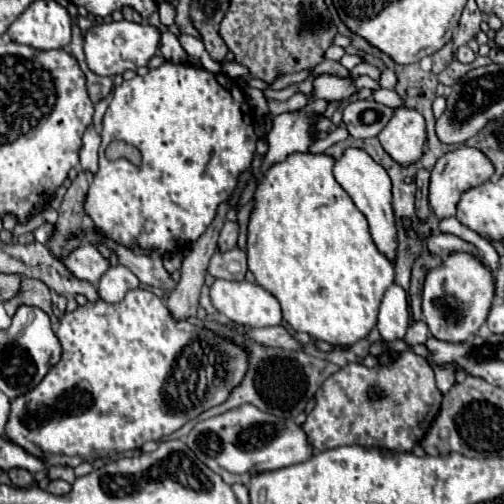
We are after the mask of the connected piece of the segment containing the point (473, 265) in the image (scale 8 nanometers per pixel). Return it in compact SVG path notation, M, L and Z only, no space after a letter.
M457 252L427 274L423 286L423 320L437 340L459 344L477 334L487 320L491 302L493 282L487 266L465 252Z

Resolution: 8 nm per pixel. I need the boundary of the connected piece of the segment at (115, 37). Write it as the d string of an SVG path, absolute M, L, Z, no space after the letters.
M127 20L111 22L111 24L97 24L87 30L85 34L85 60L91 72L99 76L117 76L125 70L137 70L147 66L147 62L159 50L159 30L149 24L133 24Z

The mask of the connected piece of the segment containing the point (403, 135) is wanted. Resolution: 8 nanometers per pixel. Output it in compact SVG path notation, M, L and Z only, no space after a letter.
M395 108L389 124L379 132L379 142L401 164L415 162L425 148L425 118L415 108Z

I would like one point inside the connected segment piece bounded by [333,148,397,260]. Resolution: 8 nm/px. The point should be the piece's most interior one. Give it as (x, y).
(362, 178)

